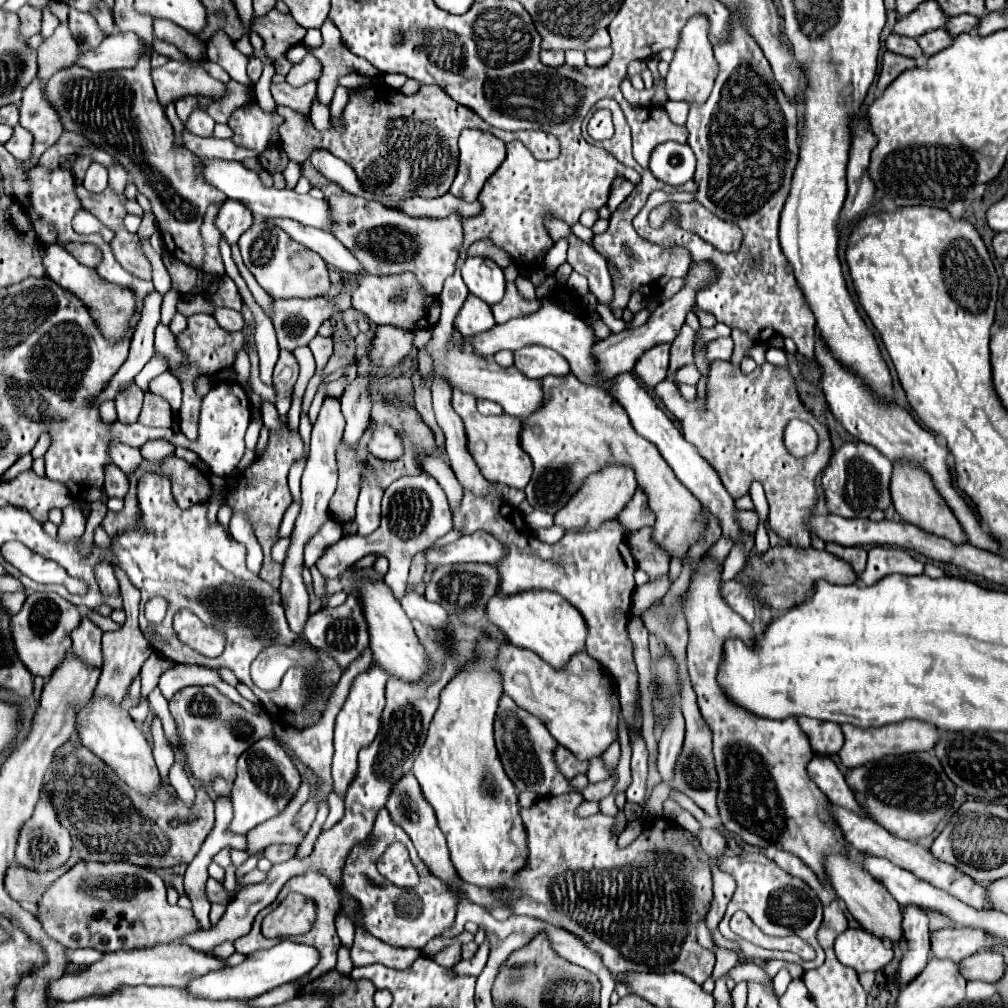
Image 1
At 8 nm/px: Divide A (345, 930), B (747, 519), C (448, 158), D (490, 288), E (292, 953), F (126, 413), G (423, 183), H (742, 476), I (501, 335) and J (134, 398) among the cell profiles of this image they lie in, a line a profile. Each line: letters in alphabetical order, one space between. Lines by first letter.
A
B
C G
D
E
F J
H
I

